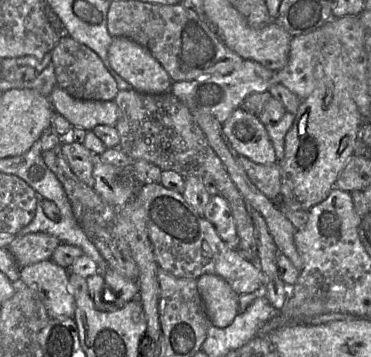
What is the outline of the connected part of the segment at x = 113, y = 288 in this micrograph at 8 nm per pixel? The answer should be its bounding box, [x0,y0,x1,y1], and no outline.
[101,266,140,311]

